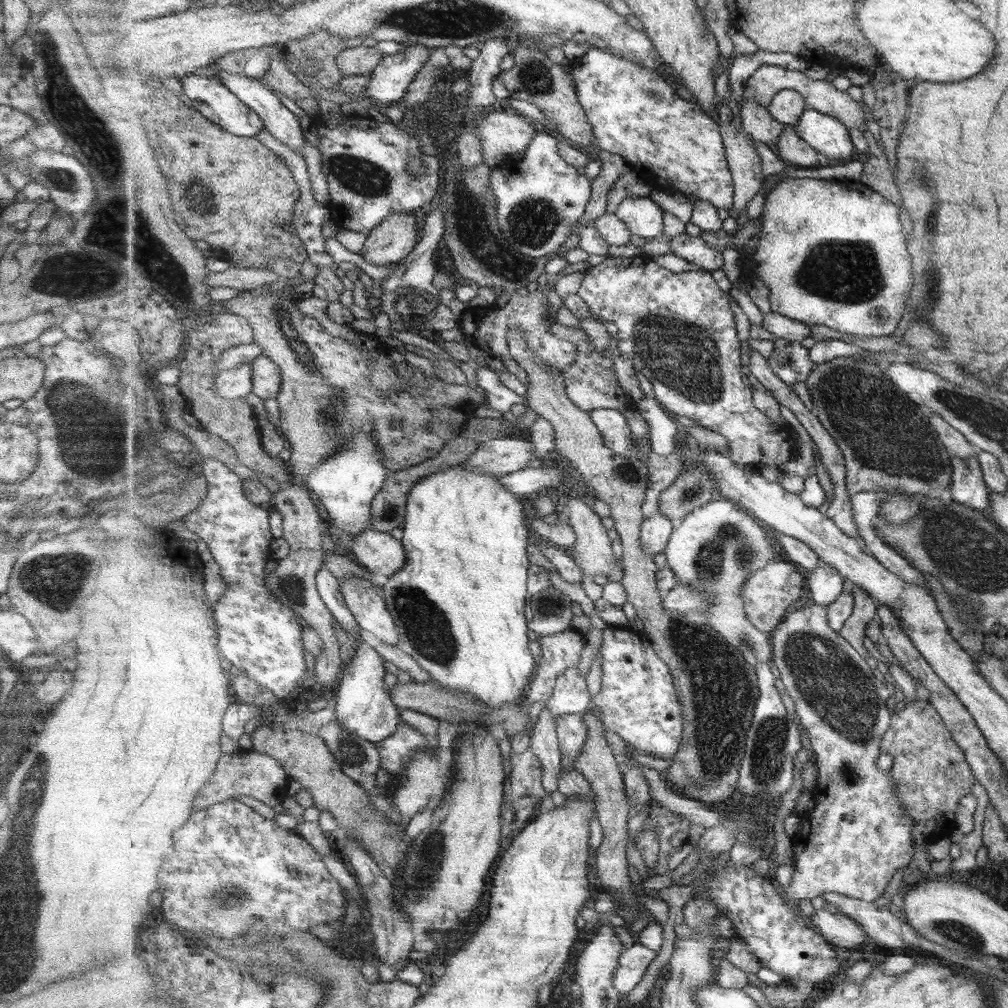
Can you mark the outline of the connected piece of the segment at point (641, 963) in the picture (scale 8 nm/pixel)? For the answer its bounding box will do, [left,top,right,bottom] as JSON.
[614,942,655,994]

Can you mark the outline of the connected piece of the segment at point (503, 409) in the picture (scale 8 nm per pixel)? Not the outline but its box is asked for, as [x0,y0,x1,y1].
[475,366,526,415]

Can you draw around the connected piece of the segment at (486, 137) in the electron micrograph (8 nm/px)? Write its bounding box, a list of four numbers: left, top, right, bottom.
[479,111,541,169]

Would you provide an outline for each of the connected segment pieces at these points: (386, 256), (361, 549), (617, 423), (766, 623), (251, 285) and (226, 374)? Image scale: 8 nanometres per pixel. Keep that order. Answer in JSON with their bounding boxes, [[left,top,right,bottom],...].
[[361,216,419,266],[348,528,407,580],[591,408,636,458],[741,558,805,634],[206,266,279,291],[215,361,253,399]]

